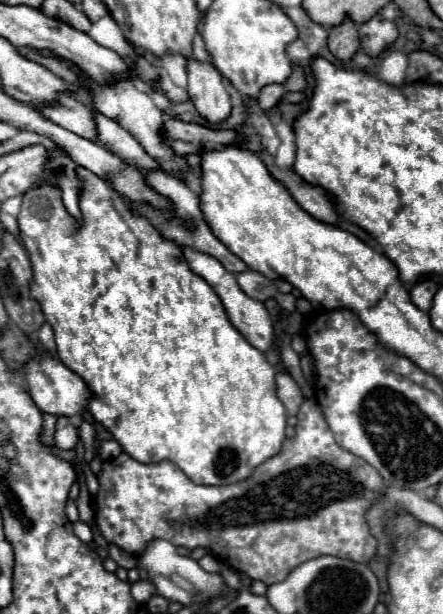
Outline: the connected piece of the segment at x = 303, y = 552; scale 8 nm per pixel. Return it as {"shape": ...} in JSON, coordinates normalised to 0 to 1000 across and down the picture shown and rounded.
{"shape":[[[688,650],[688,656],[675,663],[666,708],[657,715],[643,712],[639,731],[607,751],[589,754],[553,783],[535,783],[526,790],[503,793],[440,790],[386,751],[314,754],[287,738],[273,738],[269,744],[237,751],[219,780],[223,803],[219,809],[210,809],[214,855],[246,884],[273,891],[296,904],[314,904],[327,897],[327,888],[336,881],[345,878],[391,881],[395,875],[400,891],[404,888],[422,894],[467,891],[485,904],[499,904],[499,858],[503,858],[503,914],[530,923],[540,933],[553,933],[558,940],[585,943],[603,953],[639,946],[670,920],[725,904],[756,904],[806,917],[819,914],[833,917],[851,897],[851,878],[833,865],[824,836],[833,826],[851,819],[851,813],[874,796],[874,787],[851,770],[851,764],[842,764],[833,754],[815,751],[806,741],[761,725],[725,673],[725,663],[707,650]]]}

